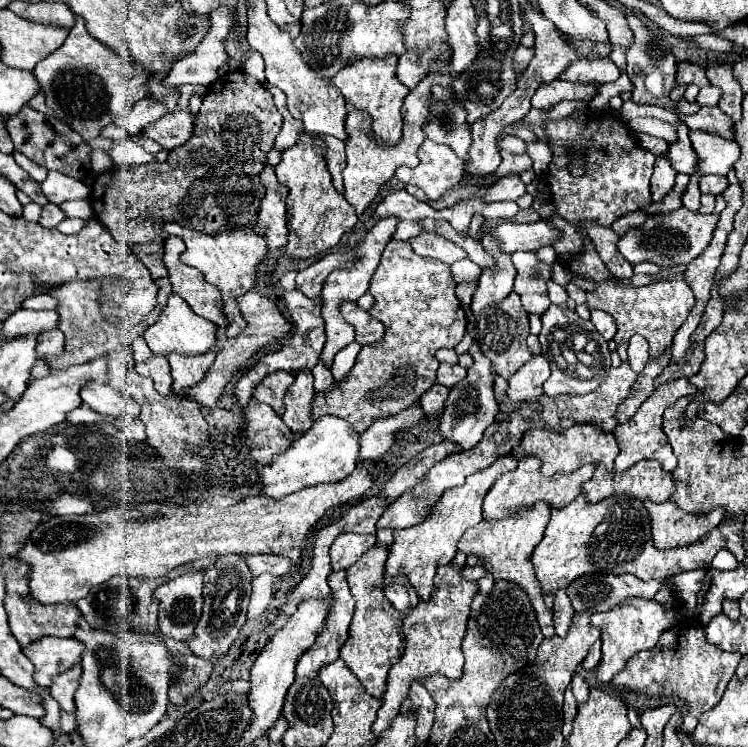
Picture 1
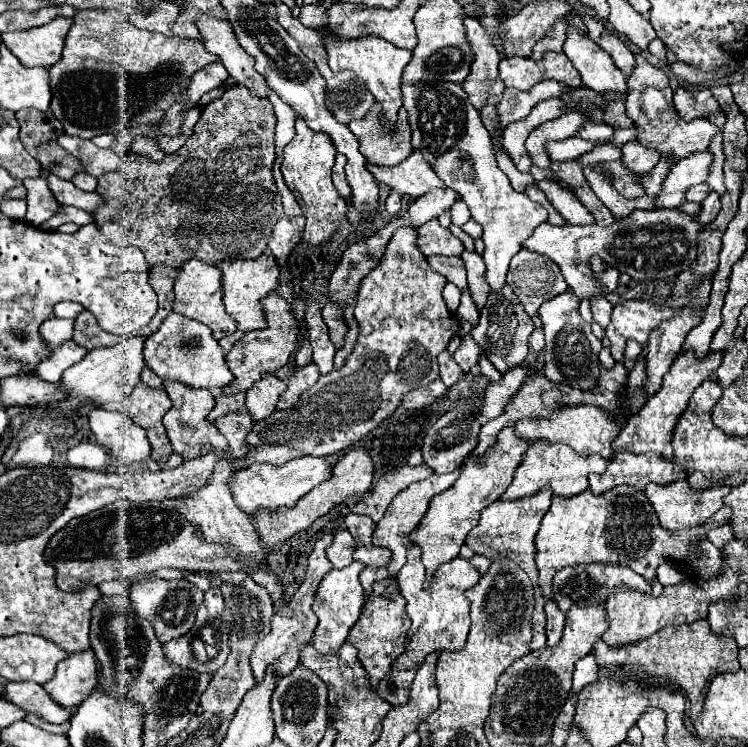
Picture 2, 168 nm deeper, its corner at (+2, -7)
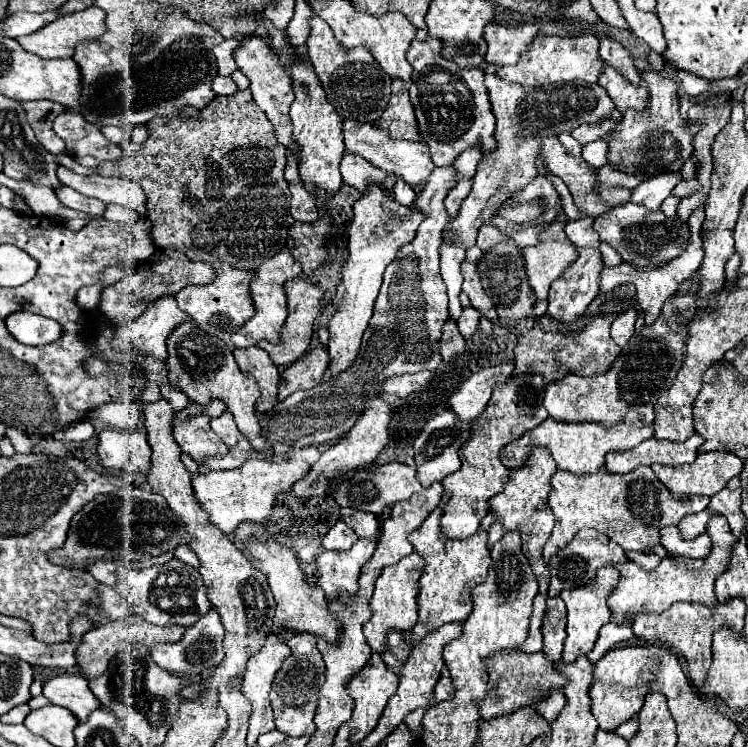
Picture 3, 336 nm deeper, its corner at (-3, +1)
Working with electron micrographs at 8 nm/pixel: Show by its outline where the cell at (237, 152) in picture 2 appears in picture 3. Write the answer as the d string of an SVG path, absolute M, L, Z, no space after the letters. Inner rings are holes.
M238 89L234 95L220 95L214 97L196 119L166 119L166 117L154 117L148 123L148 139L144 143L132 143L126 141L122 145L122 157L114 163L102 163L98 165L98 173L102 177L126 177L134 183L138 183L144 193L146 193L146 217L152 221L150 227L150 237L154 241L154 245L158 249L176 249L182 251L188 259L192 261L204 261L204 263L212 263L212 261L224 261L230 263L232 267L238 269L246 269L246 271L254 271L254 267L258 267L264 259L274 257L278 251L284 249L286 245L286 231L288 227L294 223L294 217L290 215L290 191L288 191L288 183L284 179L284 165L286 165L286 147L282 143L278 143L276 135L274 135L274 127L272 123L266 119L264 111L254 103L250 89Z

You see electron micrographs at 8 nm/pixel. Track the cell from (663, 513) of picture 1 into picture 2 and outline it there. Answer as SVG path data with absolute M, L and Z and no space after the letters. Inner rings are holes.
M679 479L667 485L659 485L659 483L649 483L649 487L645 489L649 501L653 503L655 513L659 515L659 521L665 529L669 531L677 531L677 529L687 529L687 527L695 527L705 523L715 511L719 511L723 507L723 497L731 491L729 485L721 485L721 487L709 487L705 491L693 491L687 483L687 479Z

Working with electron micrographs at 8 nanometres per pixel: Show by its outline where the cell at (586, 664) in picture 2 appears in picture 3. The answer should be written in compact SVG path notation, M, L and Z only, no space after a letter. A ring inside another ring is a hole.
M606 623L598 635L598 641L594 645L594 649L586 655L590 663L598 663L610 649L614 649L618 643L626 643L634 637L630 623L624 625L616 625L616 623Z

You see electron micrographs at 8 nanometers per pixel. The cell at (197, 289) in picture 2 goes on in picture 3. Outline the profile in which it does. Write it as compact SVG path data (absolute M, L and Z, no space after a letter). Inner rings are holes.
M214 263L216 277L208 285L186 285L178 295L178 307L192 317L204 331L210 335L218 335L222 341L230 343L230 335L254 313L254 305L250 303L248 295L248 281L250 273L244 269L234 269L228 263Z

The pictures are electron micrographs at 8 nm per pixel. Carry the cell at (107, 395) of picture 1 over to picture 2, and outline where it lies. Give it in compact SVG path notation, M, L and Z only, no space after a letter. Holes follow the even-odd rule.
M97 407L89 413L89 429L97 443L109 449L117 463L139 463L151 453L151 445L141 427L137 427L125 413Z

